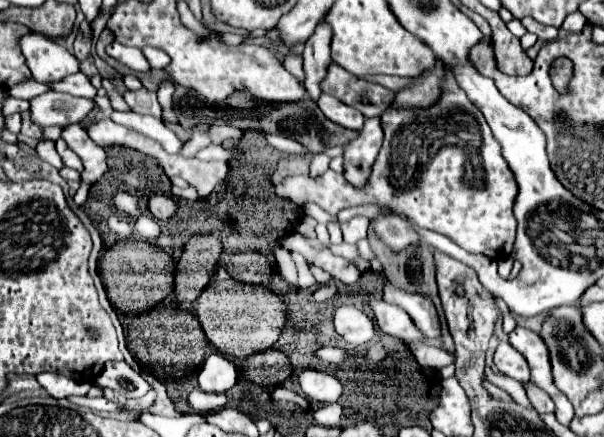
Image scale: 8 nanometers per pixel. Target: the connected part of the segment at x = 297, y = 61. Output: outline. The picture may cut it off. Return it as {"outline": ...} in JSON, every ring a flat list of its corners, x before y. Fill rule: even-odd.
{"outline":[[289,54,287,58,285,58,285,64,289,64,289,72,303,84,303,58,301,56,297,56,297,54]]}

